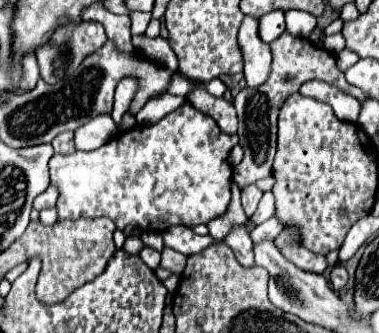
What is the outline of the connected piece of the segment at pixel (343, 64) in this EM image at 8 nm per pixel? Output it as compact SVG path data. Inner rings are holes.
M343 48L343 50L337 54L337 66L339 66L341 70L347 70L347 68L353 66L357 60L359 60L359 56L353 54L349 48Z

